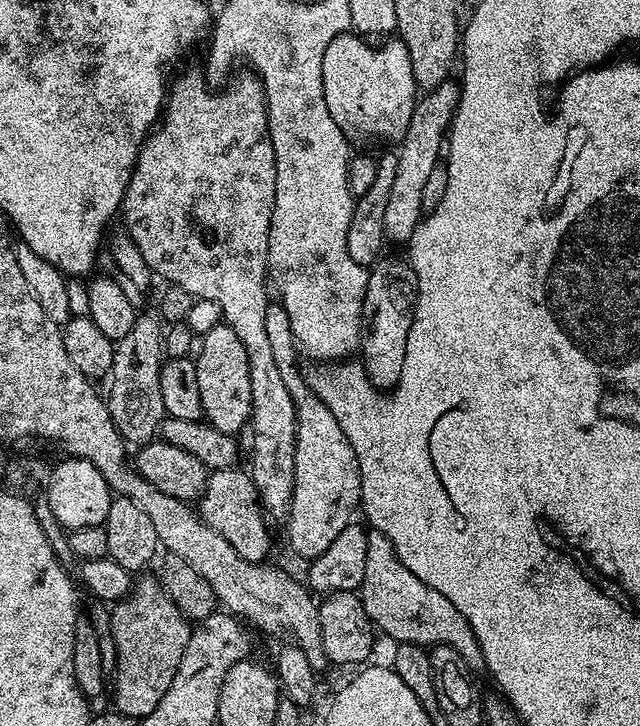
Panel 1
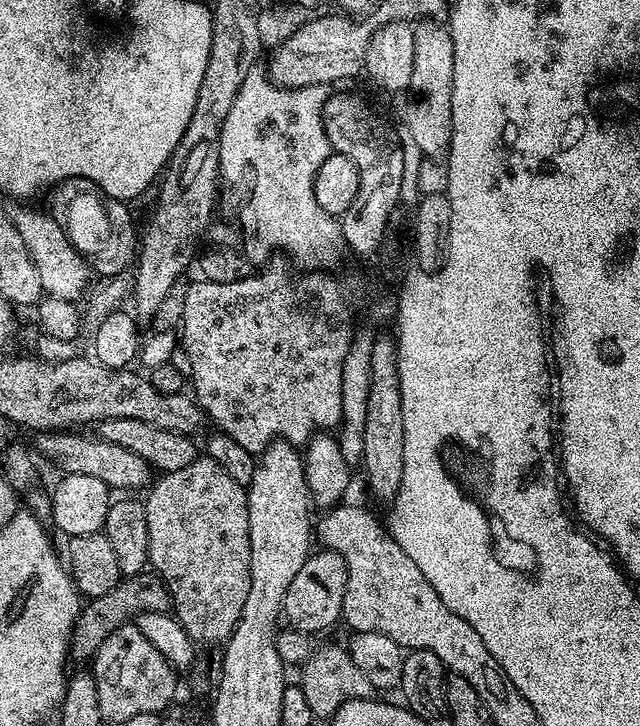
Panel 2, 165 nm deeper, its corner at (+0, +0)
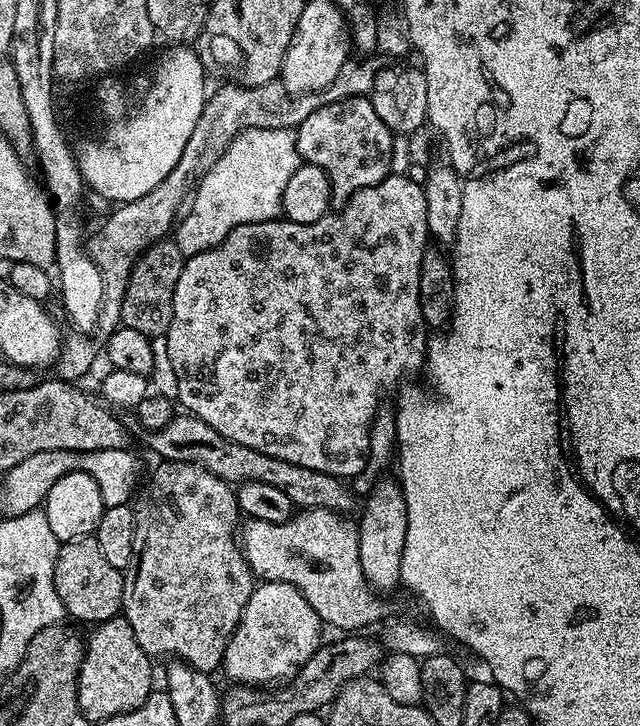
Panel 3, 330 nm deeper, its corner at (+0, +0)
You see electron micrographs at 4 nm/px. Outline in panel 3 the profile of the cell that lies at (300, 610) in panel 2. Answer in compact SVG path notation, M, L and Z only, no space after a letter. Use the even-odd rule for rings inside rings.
M266 580L257 583L250 594L250 602L246 602L236 631L228 637L222 672L225 672L236 686L276 686L287 682L320 649L320 628L322 629L322 622L314 606L310 606L310 602L306 602L306 598L290 582Z

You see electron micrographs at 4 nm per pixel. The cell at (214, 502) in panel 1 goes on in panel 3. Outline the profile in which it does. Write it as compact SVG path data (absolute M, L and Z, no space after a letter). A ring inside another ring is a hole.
M165 460L157 465L148 485L146 480L134 500L134 554L124 572L122 615L130 622L130 630L134 630L134 638L138 638L138 646L146 655L170 656L212 674L223 663L228 637L236 631L254 587L252 567L244 561L238 543L242 513L236 505L233 485L210 474L200 464Z

